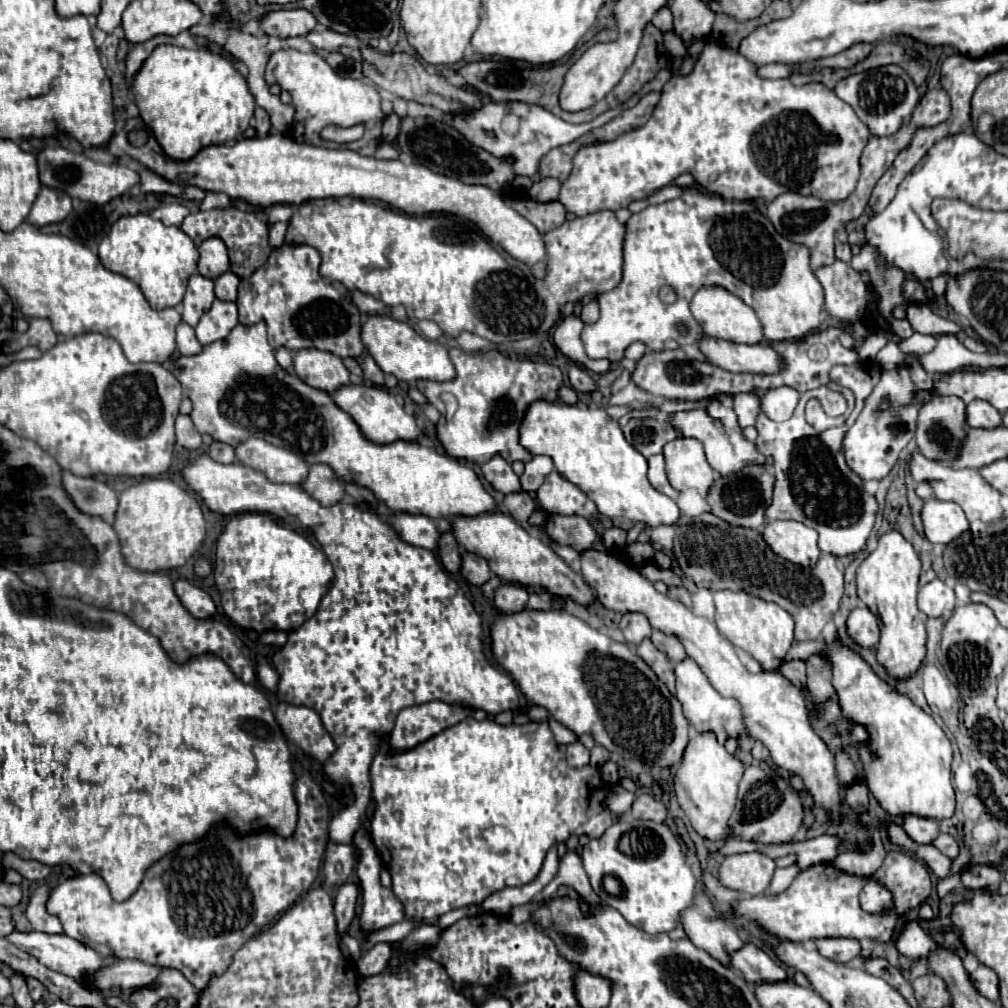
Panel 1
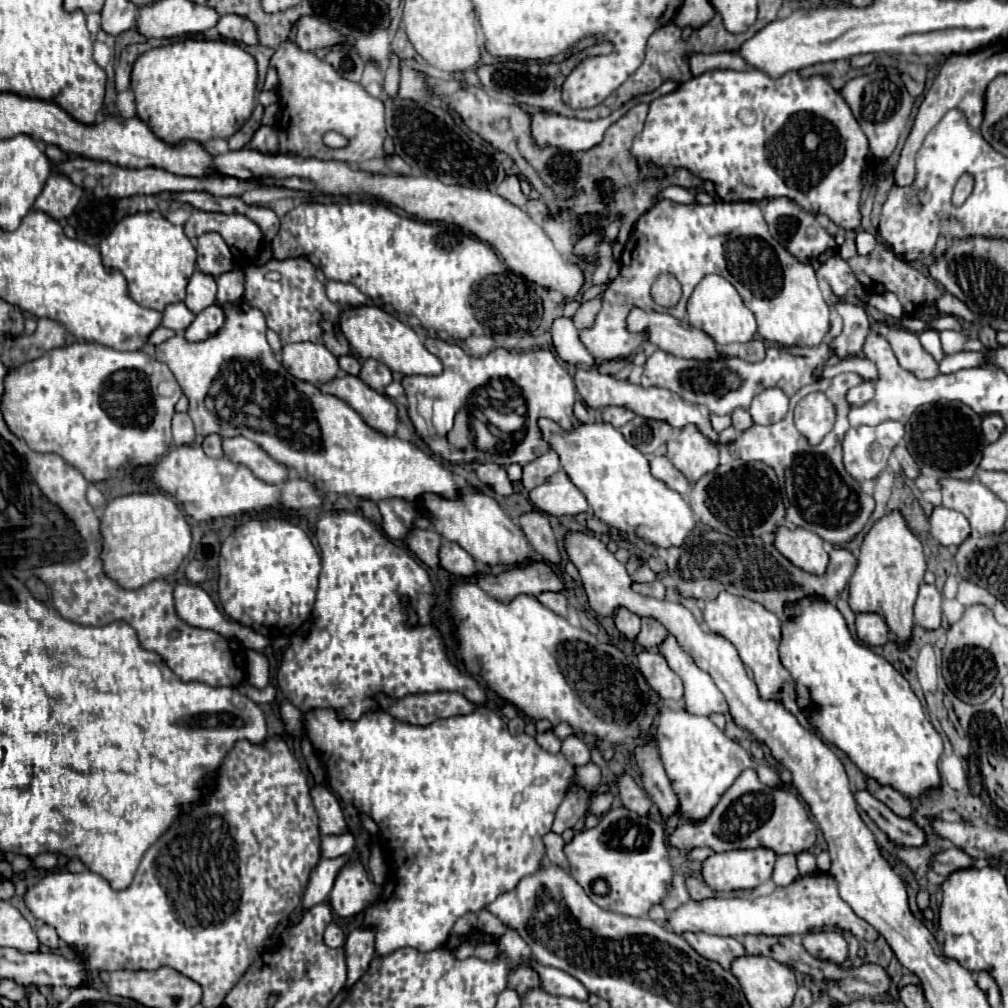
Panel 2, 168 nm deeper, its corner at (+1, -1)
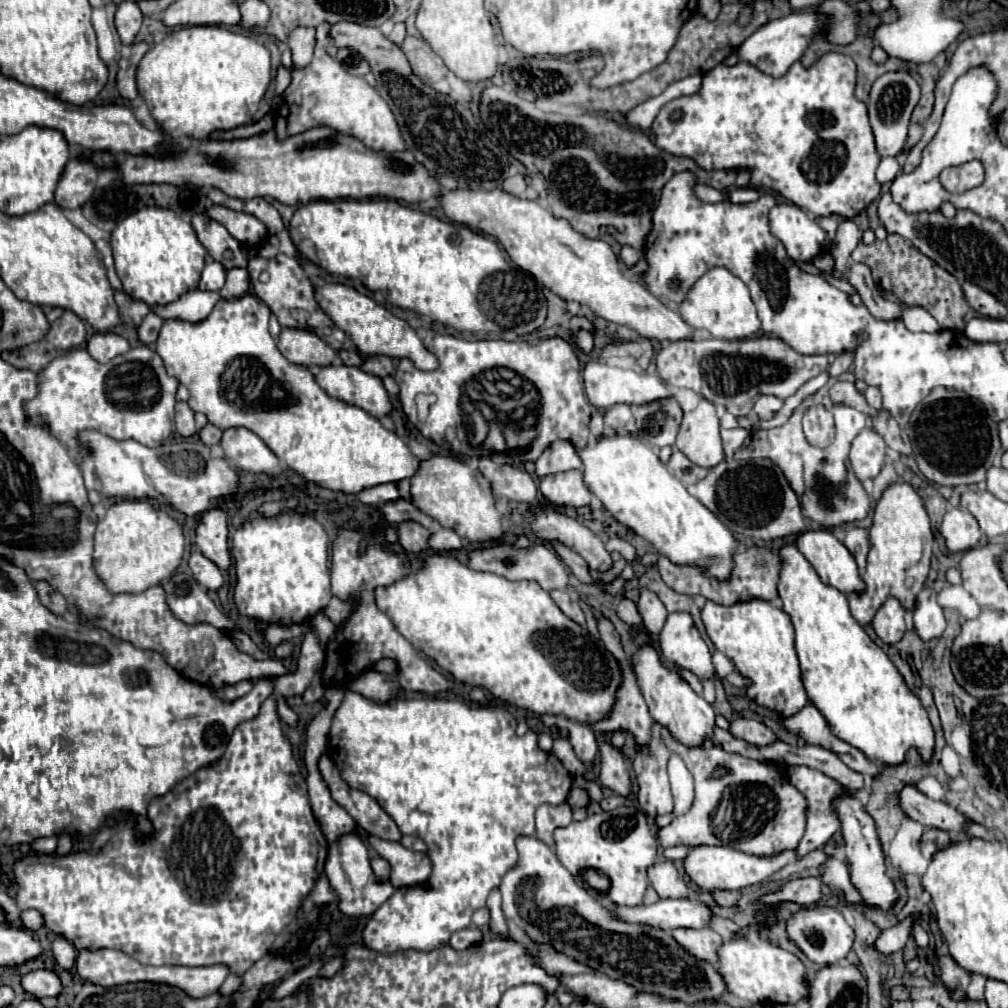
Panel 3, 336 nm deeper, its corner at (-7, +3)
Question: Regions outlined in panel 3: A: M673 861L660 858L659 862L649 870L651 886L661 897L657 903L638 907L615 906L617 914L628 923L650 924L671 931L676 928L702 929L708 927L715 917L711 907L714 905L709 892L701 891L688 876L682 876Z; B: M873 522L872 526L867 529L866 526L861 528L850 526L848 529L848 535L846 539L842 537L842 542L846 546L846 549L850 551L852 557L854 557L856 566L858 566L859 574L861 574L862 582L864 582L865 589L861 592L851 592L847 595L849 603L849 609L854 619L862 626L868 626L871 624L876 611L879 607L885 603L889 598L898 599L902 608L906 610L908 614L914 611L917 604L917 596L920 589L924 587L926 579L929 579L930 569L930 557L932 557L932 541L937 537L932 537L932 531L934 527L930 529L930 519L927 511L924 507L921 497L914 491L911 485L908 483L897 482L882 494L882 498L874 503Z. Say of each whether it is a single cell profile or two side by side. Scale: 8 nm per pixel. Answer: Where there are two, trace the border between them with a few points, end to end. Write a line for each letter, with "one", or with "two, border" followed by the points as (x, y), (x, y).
A: two, border (660, 898), (688, 898), (702, 901), (711, 906)
B: two, border (868, 529), (869, 549), (866, 555), (866, 566), (861, 574)

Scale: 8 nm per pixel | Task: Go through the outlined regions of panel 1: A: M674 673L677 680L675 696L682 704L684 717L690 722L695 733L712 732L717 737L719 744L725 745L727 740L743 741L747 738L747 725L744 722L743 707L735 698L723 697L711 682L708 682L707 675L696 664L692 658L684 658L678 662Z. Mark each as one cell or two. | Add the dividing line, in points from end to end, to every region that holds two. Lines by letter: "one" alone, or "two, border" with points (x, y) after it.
A: one

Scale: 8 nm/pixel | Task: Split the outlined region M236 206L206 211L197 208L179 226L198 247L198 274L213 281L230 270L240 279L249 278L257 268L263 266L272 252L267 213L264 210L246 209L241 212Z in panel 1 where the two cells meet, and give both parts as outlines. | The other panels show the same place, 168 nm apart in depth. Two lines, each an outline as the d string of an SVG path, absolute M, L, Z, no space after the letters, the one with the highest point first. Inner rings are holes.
M237 205L232 207L212 210L195 209L189 213L179 228L191 238L196 247L199 247L209 238L221 238L227 245L230 259L230 269L240 279L249 278L257 268L263 266L272 252L269 243L269 227L267 213L264 210L248 211L243 209L237 210Z
M209 238L199 247L198 274L215 280L225 272L230 271L230 259L227 245L221 238Z

